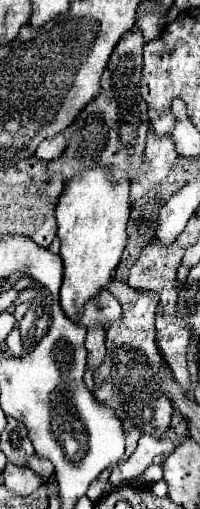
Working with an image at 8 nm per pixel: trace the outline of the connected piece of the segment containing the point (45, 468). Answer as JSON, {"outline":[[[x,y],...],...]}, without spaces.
{"outline":[[[33,455],[33,457],[29,459],[27,467],[29,467],[31,471],[35,471],[43,481],[47,481],[47,479],[53,475],[53,465],[51,465],[49,461],[45,461],[45,459],[39,459],[37,455]]]}

